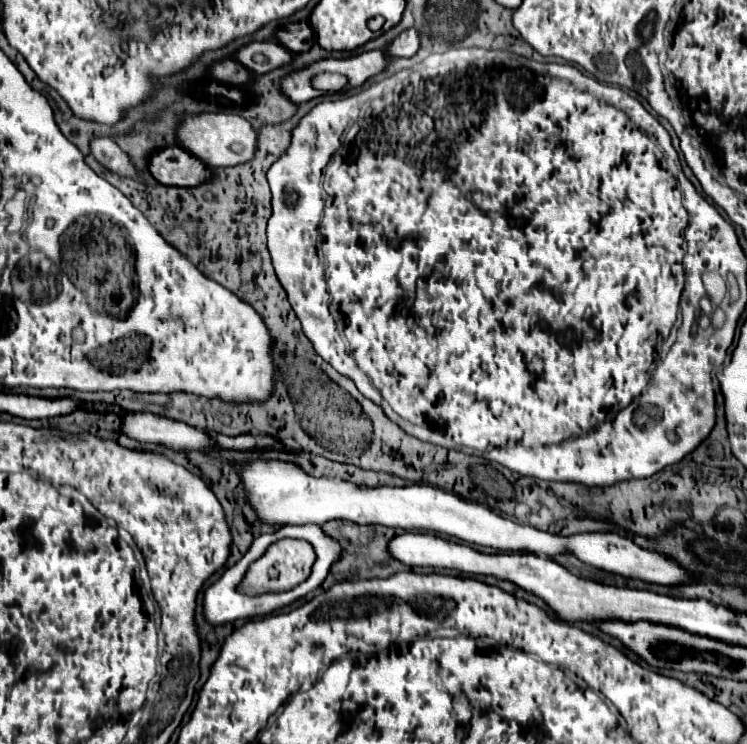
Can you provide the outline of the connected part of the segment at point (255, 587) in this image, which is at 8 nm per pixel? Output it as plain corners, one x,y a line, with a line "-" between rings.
300,539
276,541
270,545
270,549
260,559
256,559
248,567
248,571
240,583
240,593
256,597
256,595
264,595
264,593
288,591
288,589
300,585
304,579
308,579
314,559
316,559
316,553
312,551
312,547

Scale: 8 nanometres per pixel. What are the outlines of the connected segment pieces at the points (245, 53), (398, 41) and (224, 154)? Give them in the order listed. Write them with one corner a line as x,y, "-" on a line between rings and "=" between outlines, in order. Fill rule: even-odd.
250,43
250,45
244,45
234,57
252,73
264,75
272,69
278,69
290,63
294,55
280,43
=
408,29
388,45
388,53
392,57
412,57
418,51
418,47
420,47
418,29
=
202,113
186,117
178,129
178,137
180,145
186,151
192,151
208,167
232,167
248,163
248,159
254,159
254,153
258,149
256,131
252,129
252,125
244,117
228,113

